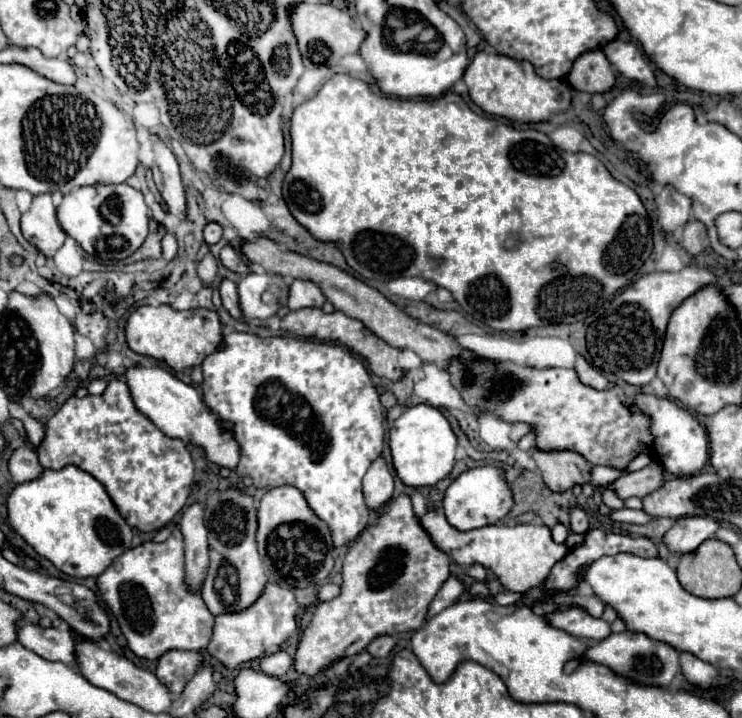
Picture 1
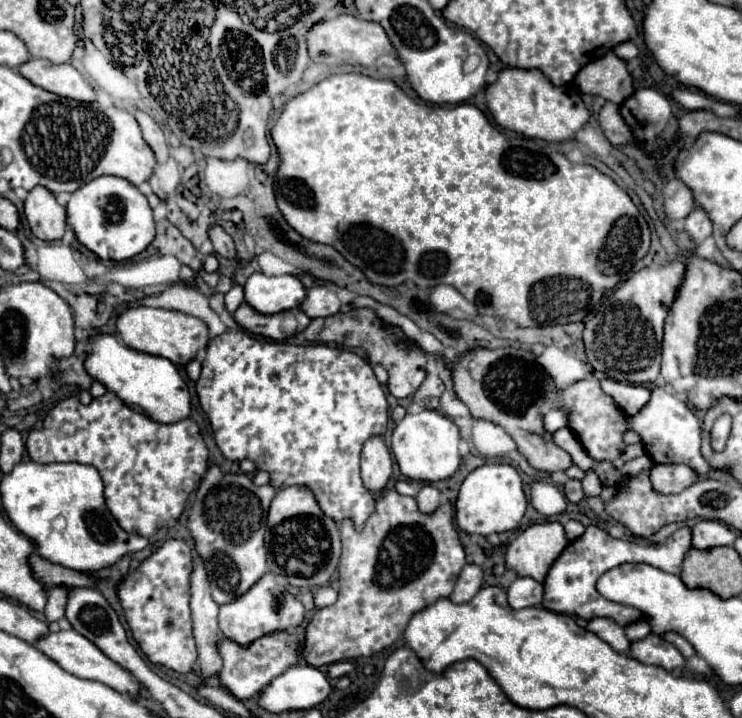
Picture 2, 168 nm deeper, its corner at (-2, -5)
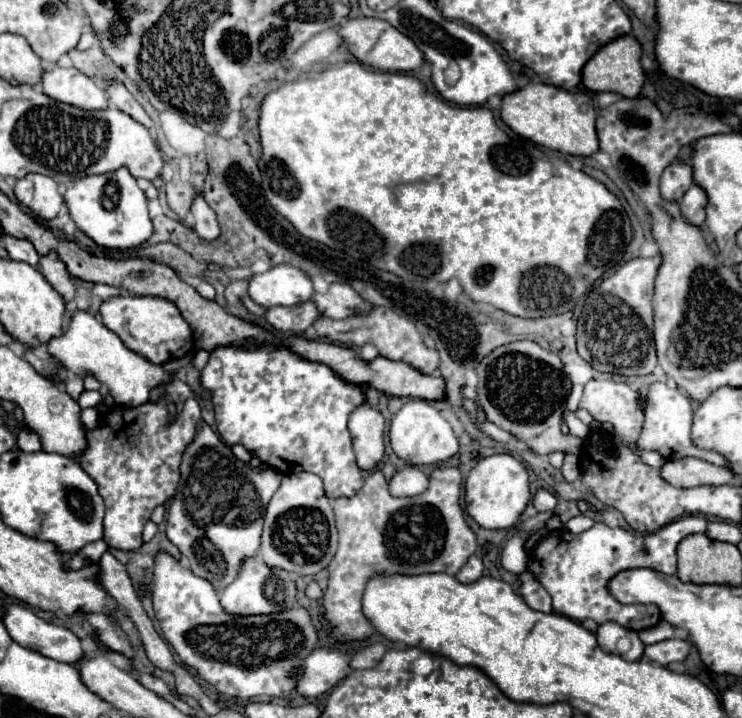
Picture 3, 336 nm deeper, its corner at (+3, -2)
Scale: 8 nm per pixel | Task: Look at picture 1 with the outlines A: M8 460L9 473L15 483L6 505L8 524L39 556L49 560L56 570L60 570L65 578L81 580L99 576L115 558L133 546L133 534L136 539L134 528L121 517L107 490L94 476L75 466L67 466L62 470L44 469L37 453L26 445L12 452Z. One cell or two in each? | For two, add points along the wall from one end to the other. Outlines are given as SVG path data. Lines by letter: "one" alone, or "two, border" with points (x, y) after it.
A: two, border (44, 469), (38, 478), (15, 484)

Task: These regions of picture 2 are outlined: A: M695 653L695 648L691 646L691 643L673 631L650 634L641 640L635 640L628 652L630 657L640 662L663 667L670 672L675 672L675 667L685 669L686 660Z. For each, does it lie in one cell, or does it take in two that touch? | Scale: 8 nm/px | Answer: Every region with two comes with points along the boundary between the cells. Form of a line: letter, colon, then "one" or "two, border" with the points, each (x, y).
A: two, border (660, 634), (659, 636), (670, 642), (685, 660)

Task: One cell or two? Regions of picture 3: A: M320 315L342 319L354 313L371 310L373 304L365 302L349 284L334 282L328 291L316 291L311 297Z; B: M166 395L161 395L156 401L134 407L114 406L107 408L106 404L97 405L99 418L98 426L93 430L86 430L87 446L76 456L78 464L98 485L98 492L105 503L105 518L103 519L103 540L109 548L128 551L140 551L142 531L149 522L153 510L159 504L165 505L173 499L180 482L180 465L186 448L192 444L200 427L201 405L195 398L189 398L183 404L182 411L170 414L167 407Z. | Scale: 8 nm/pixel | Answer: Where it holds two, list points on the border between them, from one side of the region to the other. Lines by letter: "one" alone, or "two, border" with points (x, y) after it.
A: one
B: one

